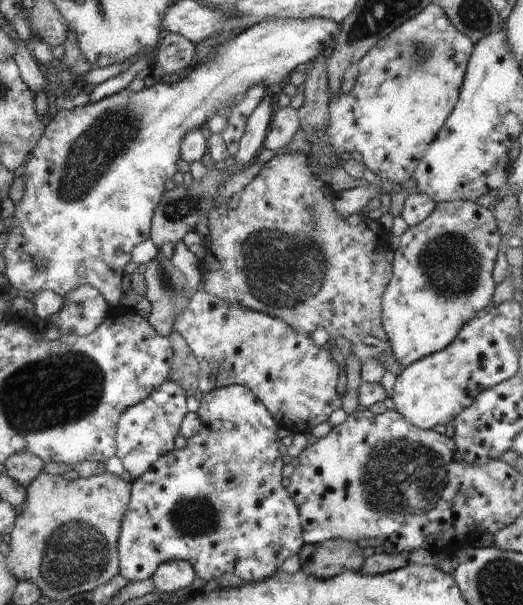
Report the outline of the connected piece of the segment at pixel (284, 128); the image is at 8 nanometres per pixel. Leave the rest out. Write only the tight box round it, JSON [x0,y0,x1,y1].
[263,107,300,153]

